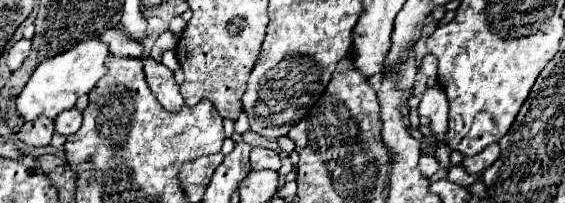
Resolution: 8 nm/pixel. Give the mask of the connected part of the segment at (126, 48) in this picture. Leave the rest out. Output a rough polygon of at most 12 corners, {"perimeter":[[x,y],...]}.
{"perimeter":[[106,31],[100,39],[112,55],[140,58],[142,43],[130,41],[118,31]]}

